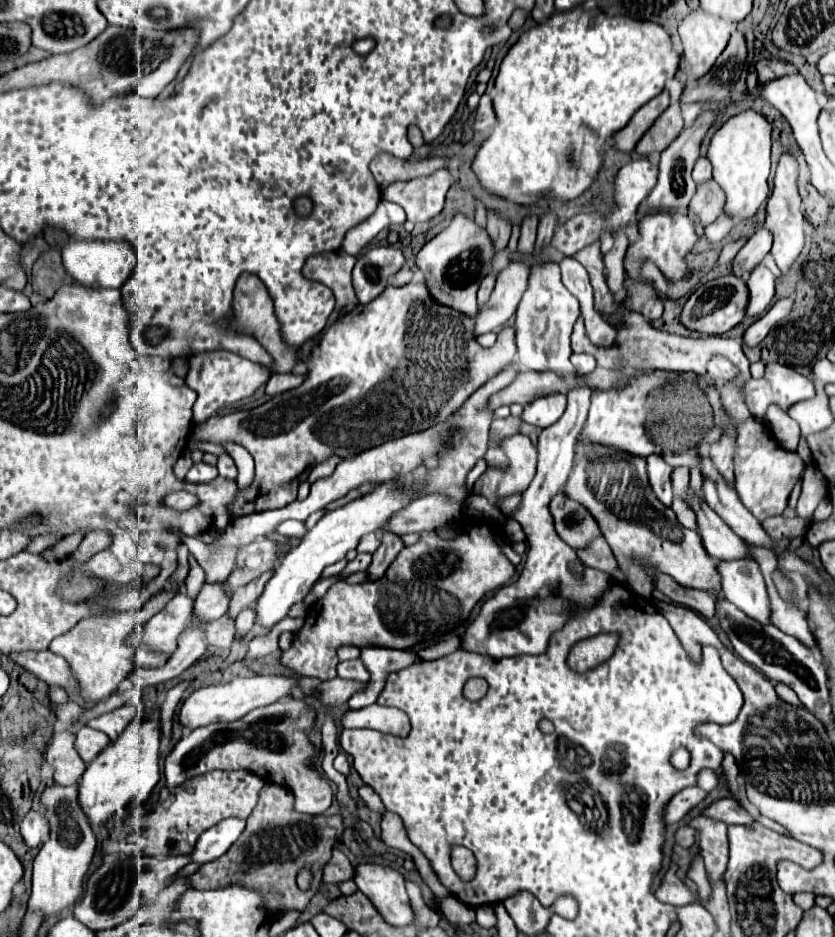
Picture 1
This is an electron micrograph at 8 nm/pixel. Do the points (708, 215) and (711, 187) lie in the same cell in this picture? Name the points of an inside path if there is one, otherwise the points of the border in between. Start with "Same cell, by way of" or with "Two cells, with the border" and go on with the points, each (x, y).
Same cell, by way of (714, 201)

